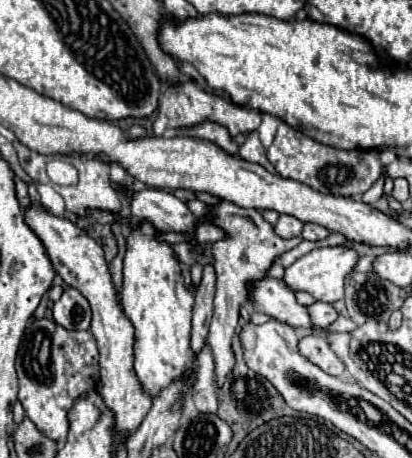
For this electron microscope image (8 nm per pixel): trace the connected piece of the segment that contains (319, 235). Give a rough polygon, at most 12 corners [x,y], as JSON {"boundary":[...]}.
{"boundary":[[305,223],[301,237],[323,241],[329,231],[315,223]]}

